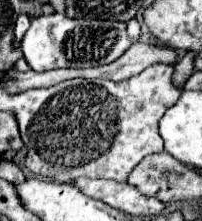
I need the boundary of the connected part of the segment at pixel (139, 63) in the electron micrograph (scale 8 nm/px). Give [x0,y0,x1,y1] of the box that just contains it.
[86,44,176,82]

